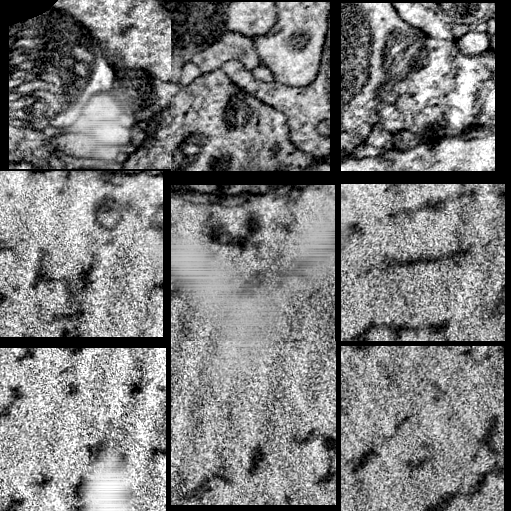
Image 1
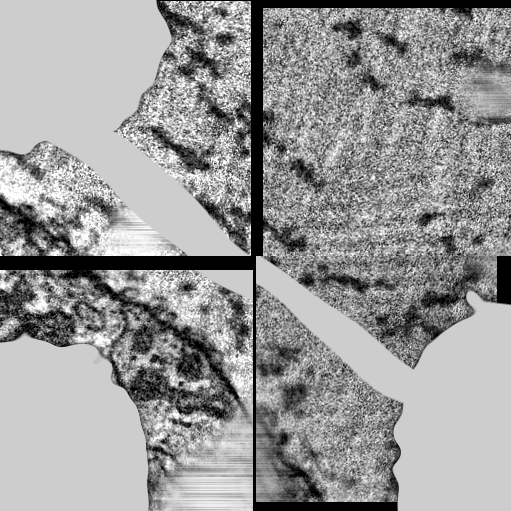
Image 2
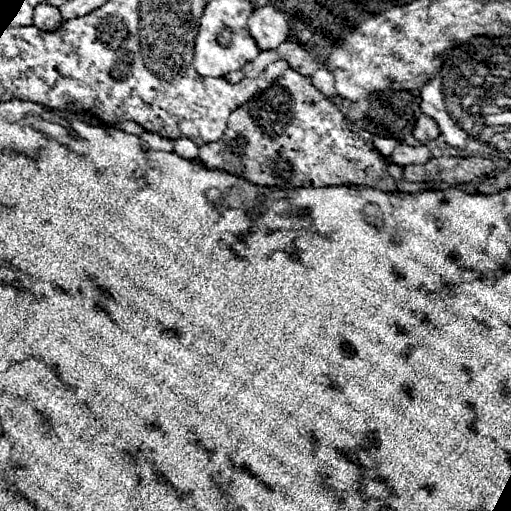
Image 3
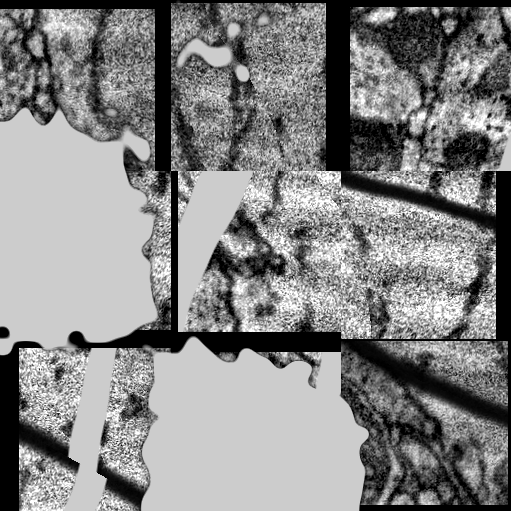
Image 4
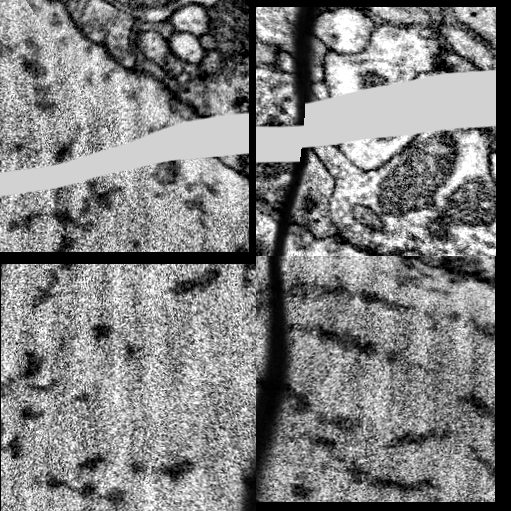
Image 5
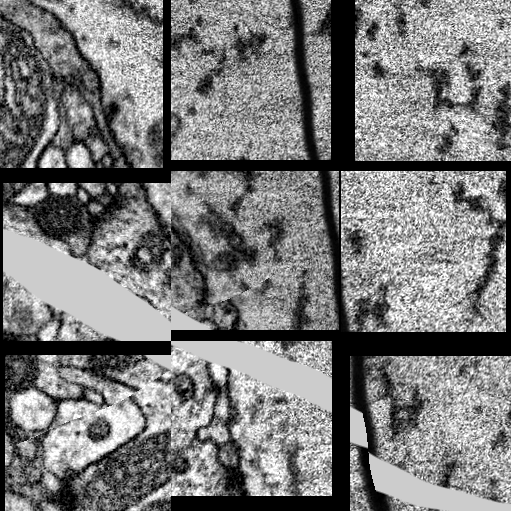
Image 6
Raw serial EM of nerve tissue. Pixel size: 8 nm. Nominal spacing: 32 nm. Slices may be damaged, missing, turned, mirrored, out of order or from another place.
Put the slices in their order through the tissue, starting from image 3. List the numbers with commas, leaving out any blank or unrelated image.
3, 4, 6, 1, 5, 2

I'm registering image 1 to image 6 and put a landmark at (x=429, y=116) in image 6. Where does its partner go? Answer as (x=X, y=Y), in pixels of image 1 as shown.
(x=229, y=457)

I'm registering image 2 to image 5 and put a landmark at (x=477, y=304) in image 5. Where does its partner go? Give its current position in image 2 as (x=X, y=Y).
(x=12, y=177)

